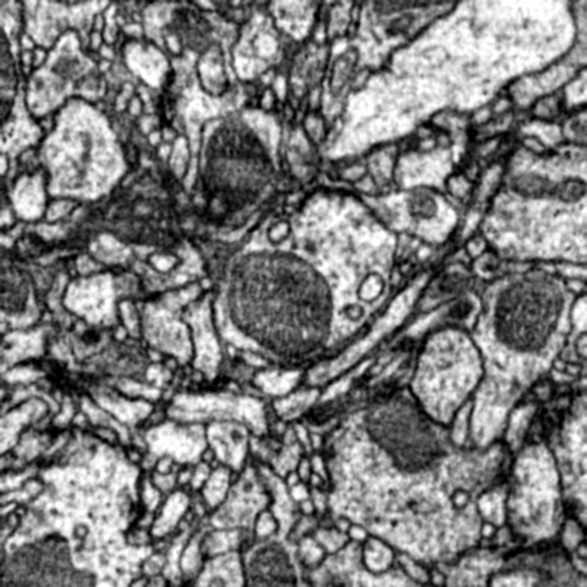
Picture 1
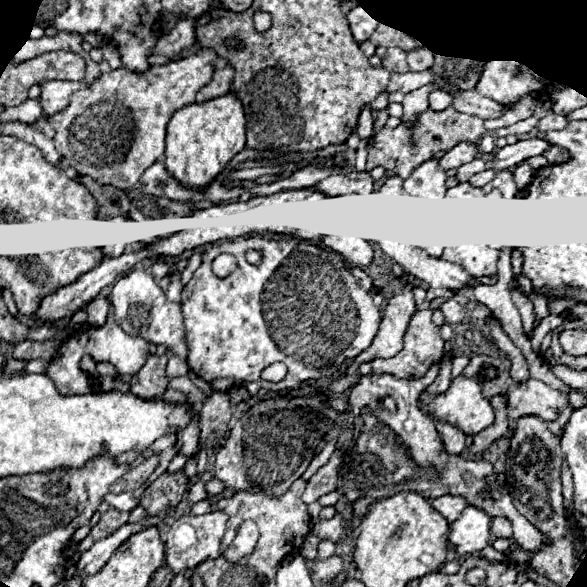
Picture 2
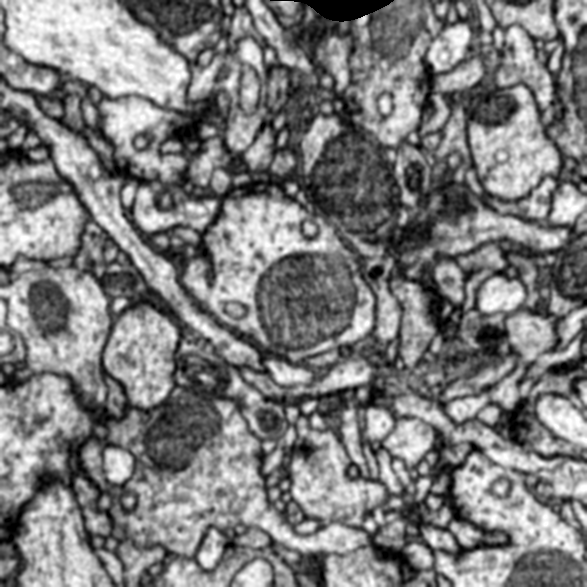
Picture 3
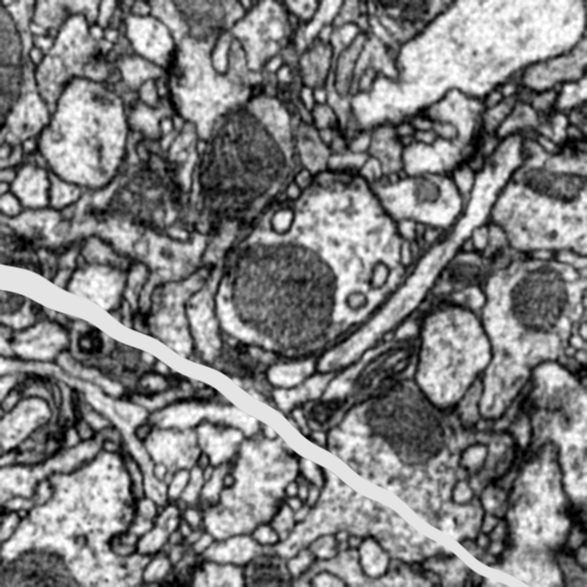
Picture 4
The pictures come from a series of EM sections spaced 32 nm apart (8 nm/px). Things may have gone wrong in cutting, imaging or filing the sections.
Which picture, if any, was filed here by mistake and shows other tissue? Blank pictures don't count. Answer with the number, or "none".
none

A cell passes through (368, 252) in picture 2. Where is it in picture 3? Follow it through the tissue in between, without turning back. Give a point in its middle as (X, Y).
(284, 374)

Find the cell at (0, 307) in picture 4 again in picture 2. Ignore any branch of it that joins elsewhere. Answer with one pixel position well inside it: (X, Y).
(532, 462)

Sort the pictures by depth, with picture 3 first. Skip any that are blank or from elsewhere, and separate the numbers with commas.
3, 4, 2, 1

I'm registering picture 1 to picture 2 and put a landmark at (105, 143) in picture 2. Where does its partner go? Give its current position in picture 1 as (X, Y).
(524, 306)

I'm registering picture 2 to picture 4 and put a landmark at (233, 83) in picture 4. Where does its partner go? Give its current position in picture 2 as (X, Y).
(247, 510)

